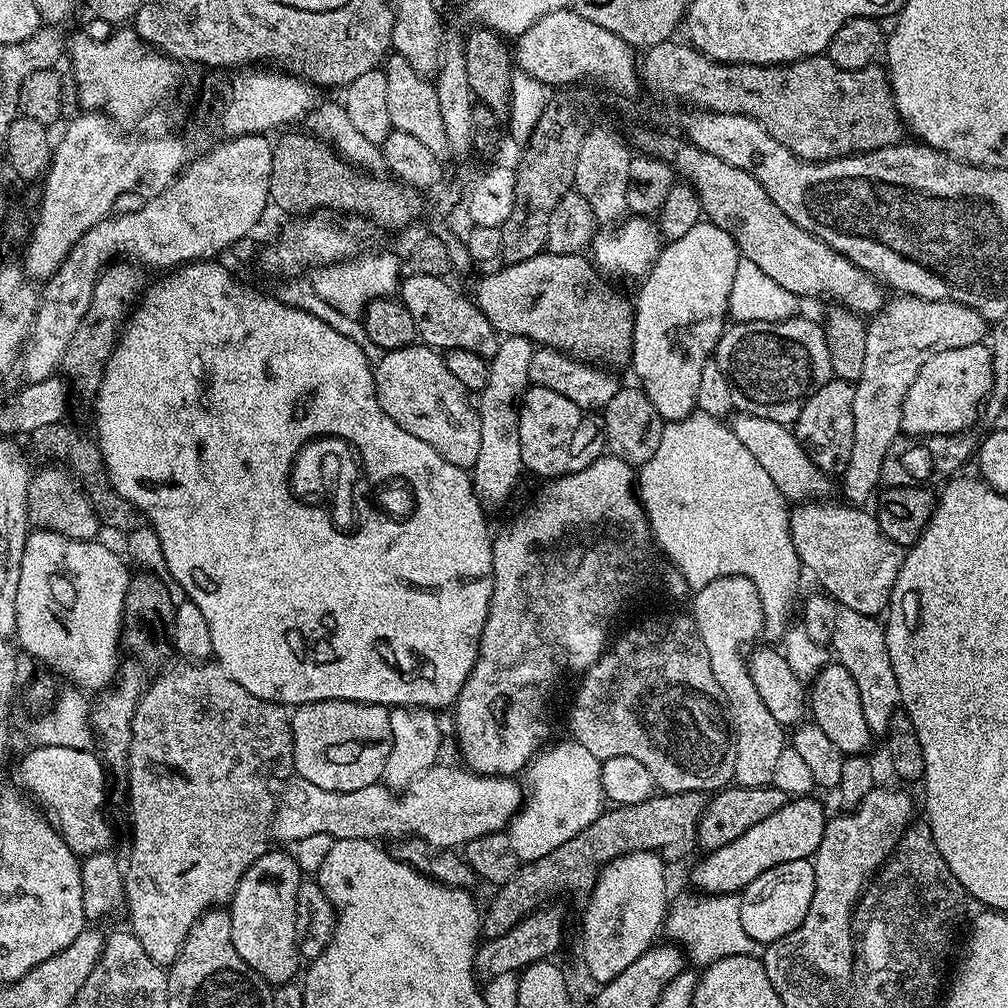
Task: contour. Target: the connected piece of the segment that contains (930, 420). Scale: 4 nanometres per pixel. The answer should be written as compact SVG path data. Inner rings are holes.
M981 342L971 344L970 346L958 346L950 350L942 350L938 354L934 354L934 358L930 358L930 362L926 362L926 366L922 366L922 370L918 370L918 378L914 378L914 382L910 386L910 390L906 390L906 398L902 402L902 420L900 427L905 433L909 432L909 437L919 438L921 436L955 436L961 432L967 432L973 426L976 416L981 415L982 405L988 398L988 393L992 390L992 349L987 343Z

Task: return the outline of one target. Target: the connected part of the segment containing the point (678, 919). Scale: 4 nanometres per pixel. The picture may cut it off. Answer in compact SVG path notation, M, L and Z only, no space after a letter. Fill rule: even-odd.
M691 894L671 905L666 917L666 936L686 953L687 959L703 970L722 958L731 956L759 957L762 945L742 927L740 896L736 894Z

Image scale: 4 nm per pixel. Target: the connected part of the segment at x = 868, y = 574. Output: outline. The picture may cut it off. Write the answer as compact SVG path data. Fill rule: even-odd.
M800 502L791 509L788 521L794 550L801 565L812 571L812 576L821 584L823 591L831 596L841 608L858 610L858 614L879 617L888 607L892 598L892 587L898 578L898 570L904 564L905 549L890 542L886 534L880 532L875 515L860 506L847 503L828 504L829 502Z

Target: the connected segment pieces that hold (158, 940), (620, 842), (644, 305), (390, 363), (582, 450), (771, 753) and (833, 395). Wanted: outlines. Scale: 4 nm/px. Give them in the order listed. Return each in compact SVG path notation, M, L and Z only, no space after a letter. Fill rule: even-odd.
M178 662L165 667L159 673L156 681L149 683L144 689L144 695L136 704L132 719L132 741L128 751L128 808L132 811L132 849L128 852L128 864L123 869L124 897L126 899L126 913L132 935L142 942L142 950L154 958L154 962L161 966L170 966L178 958L186 938L192 927L202 918L204 912L212 908L227 905L233 894L238 890L238 882L242 882L242 874L246 874L248 867L262 854L270 851L270 837L272 836L272 815L276 813L277 793L272 792L272 780L283 781L293 767L294 738L292 737L292 718L289 709L283 704L275 704L269 700L258 698L250 694L250 690L242 690L230 674L226 674L215 662Z
M670 792L667 794L653 794L646 802L638 802L634 806L612 806L600 813L600 817L586 826L570 842L562 842L558 850L550 850L550 854L529 859L517 867L516 873L508 881L499 885L492 896L492 901L482 912L482 932L488 940L506 934L523 916L529 916L545 903L544 900L551 892L573 892L581 898L587 897L598 882L600 872L614 858L625 856L631 852L655 852L665 862L680 860L691 848L697 847L696 831L704 813L706 796L703 792Z
M701 222L695 224L686 234L682 234L682 238L677 240L669 240L660 249L660 257L652 264L652 269L648 275L643 277L640 293L634 296L634 311L636 313L636 321L634 322L634 334L632 335L632 358L630 368L636 371L639 387L643 388L646 398L650 398L650 402L654 402L654 410L658 410L658 414L665 422L673 420L684 420L690 413L697 411L696 399L698 398L698 382L702 379L702 366L710 363L710 357L716 351L716 344L720 340L720 335L724 332L726 321L729 319L728 303L730 302L730 286L734 286L734 273L738 270L738 262L742 259L740 252L736 249L734 238L730 238L730 234L726 234L726 230L722 230L718 226Z
M417 342L385 351L382 360L374 366L372 377L382 410L406 434L414 434L414 438L426 442L430 450L438 450L446 462L459 468L470 470L478 462L478 450L482 447L480 413L468 388L450 374L437 349Z
M534 384L525 388L518 407L518 438L522 438L522 462L529 473L537 472L546 478L568 476L605 455L601 421L582 406L574 406L570 398Z
M723 576L695 589L691 600L690 615L702 638L702 646L706 646L706 654L710 654L710 670L714 670L718 686L722 686L723 703L734 733L735 783L741 788L763 788L771 785L774 766L786 746L786 732L774 718L774 714L770 714L766 702L762 702L762 697L754 686L754 678L750 678L746 659L746 653L764 632L762 598L750 578Z
M833 378L815 389L802 406L794 431L808 456L823 472L842 474L850 462L850 449L854 446L854 394L855 387L847 380Z

